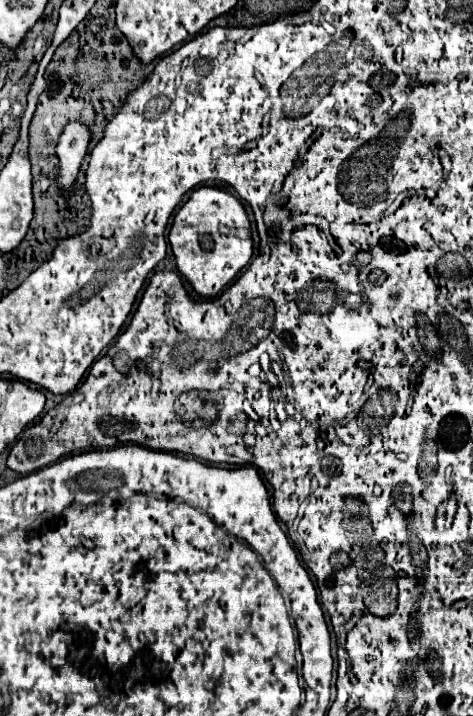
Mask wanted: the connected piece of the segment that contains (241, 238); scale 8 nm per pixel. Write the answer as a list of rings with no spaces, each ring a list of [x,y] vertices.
[[[204,186],[192,192],[188,202],[178,210],[168,240],[178,272],[188,278],[192,288],[204,298],[214,298],[220,294],[252,258],[252,230],[248,212],[236,196],[218,188]]]

